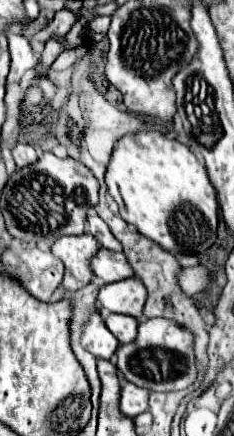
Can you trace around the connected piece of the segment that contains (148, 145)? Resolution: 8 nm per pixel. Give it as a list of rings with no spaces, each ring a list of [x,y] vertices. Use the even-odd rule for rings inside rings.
[[[142,130],[134,134],[126,134],[118,140],[110,159],[105,182],[115,189],[118,186],[122,202],[120,216],[138,228],[140,234],[158,242],[164,250],[172,254],[202,254],[216,242],[216,226],[218,226],[218,200],[214,194],[214,186],[210,186],[210,178],[206,168],[198,158],[190,152],[188,146],[172,140],[156,130]]]

